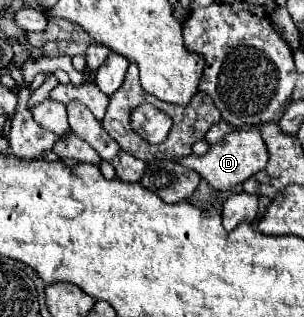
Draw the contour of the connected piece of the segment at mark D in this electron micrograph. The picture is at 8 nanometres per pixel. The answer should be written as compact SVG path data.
M243 127L243 129L231 131L217 145L211 145L209 151L203 157L189 155L185 159L177 159L177 163L181 163L187 169L199 173L217 191L229 191L235 185L239 185L239 183L247 181L249 177L253 177L255 173L263 171L267 167L267 163L269 163L269 153L267 153L267 147L265 147L265 141L261 137L259 127L249 127L249 129Z

